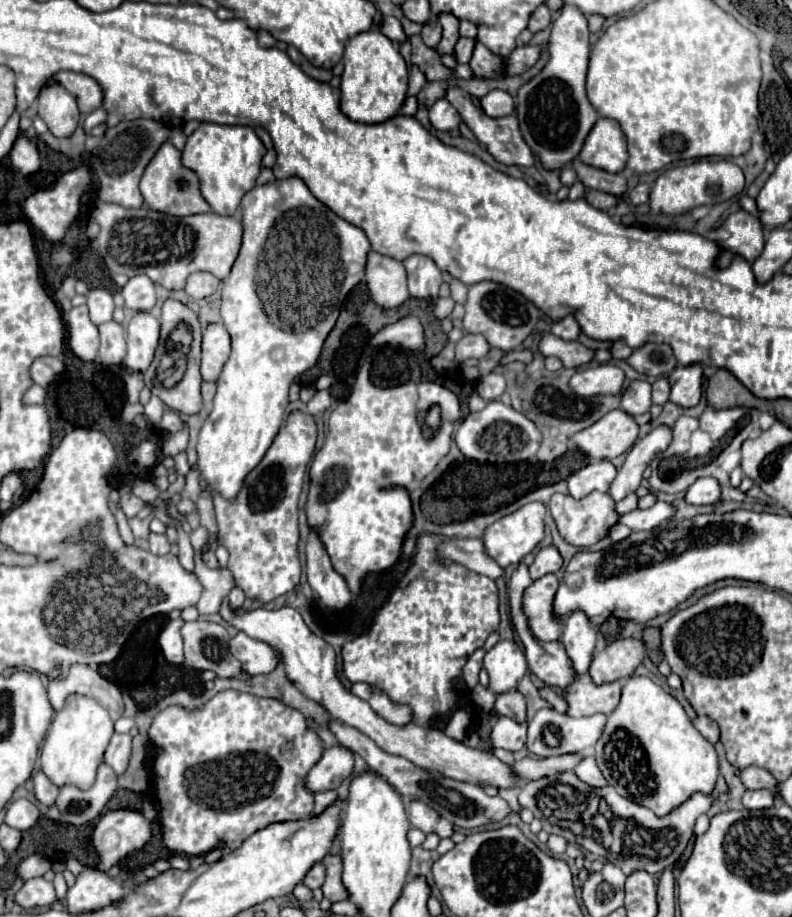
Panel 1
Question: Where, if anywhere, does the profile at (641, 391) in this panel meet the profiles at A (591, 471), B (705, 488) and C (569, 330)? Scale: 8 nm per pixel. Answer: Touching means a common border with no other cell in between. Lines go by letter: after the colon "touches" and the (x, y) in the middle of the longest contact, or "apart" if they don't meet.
A: apart
B: apart
C: apart

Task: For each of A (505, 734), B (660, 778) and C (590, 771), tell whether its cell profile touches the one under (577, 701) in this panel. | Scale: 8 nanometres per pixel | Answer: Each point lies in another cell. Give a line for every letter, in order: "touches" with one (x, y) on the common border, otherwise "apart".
A: apart
B: touches (619, 698)
C: apart

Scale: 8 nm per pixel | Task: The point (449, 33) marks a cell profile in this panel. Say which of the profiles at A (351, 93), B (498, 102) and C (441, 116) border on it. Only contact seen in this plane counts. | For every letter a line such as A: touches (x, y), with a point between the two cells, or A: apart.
A: apart
B: apart
C: apart

